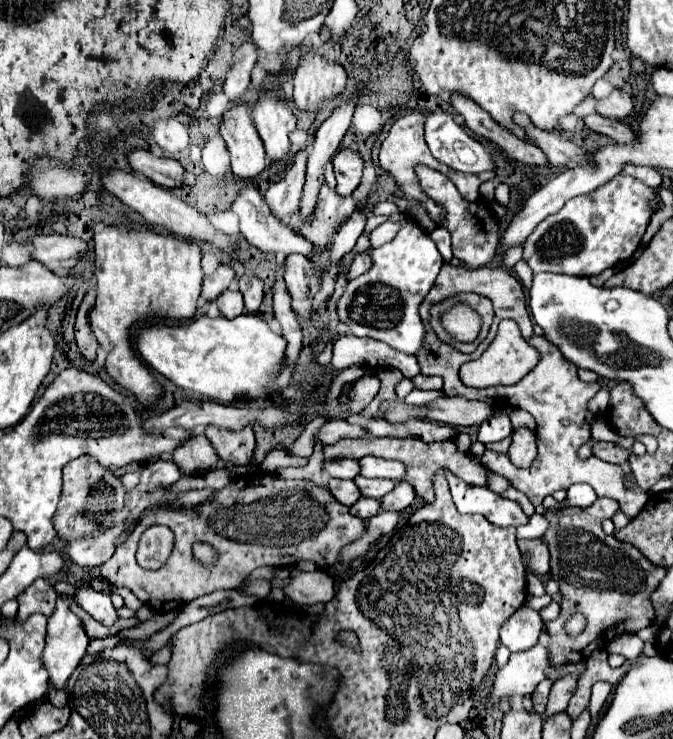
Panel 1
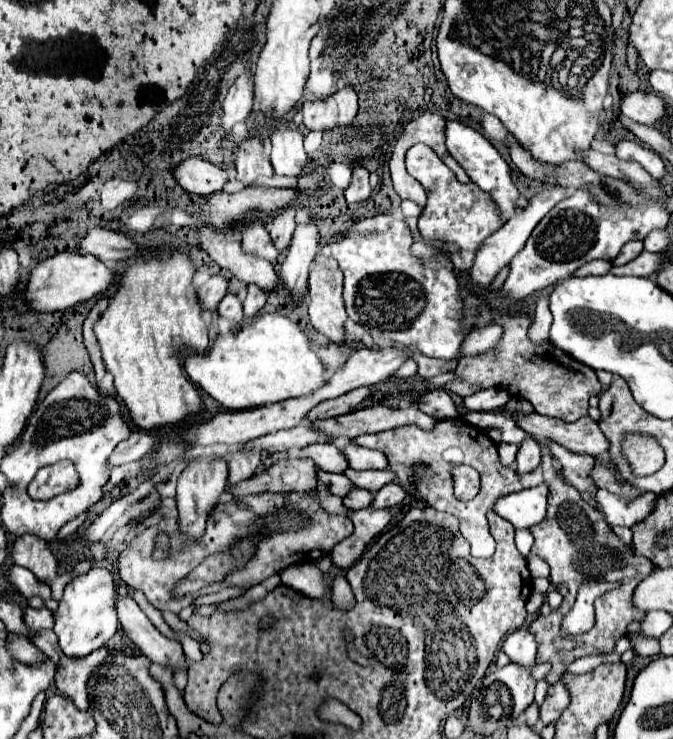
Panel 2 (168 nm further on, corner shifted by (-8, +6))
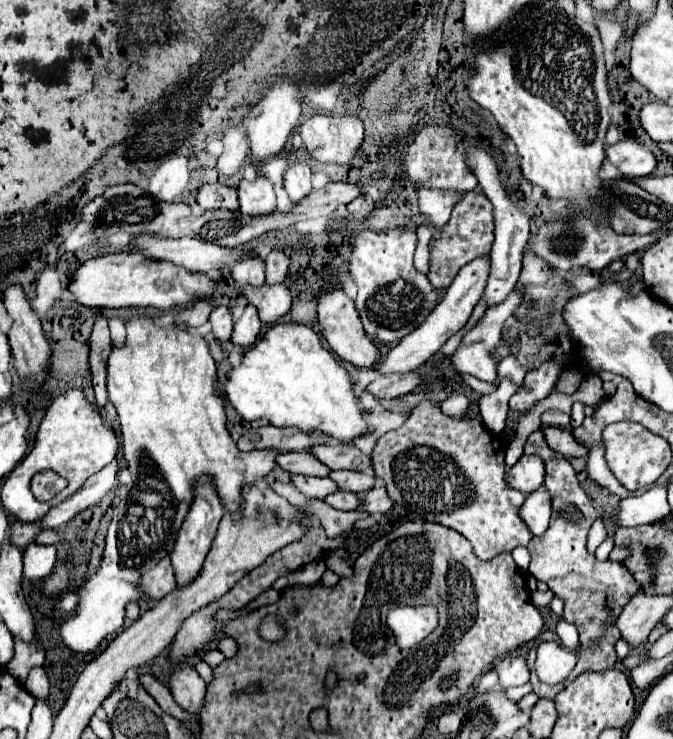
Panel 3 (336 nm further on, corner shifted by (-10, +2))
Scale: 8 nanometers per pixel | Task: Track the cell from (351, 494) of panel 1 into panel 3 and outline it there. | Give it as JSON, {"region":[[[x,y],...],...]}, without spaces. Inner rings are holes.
{"region":[[[293,474],[291,482],[299,492],[303,492],[307,498],[319,498],[323,500],[327,494],[333,494],[337,490],[337,484],[331,478],[311,478],[311,476],[301,476]]]}

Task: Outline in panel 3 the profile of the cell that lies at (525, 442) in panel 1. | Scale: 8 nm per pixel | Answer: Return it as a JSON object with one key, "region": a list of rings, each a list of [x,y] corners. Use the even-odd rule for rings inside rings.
{"region":[[[523,456],[515,466],[505,472],[505,482],[523,494],[531,494],[543,486],[545,464],[539,456]]]}

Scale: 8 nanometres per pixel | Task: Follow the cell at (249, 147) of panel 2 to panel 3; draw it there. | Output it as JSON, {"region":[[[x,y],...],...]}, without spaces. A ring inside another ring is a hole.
{"region":[[[257,176],[255,182],[243,180],[239,184],[239,202],[241,202],[241,212],[247,216],[267,216],[275,212],[275,192],[273,184]]]}

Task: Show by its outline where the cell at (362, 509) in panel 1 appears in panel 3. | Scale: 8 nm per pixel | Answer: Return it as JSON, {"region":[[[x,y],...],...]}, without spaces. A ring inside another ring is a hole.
{"region":[[[337,490],[335,494],[329,494],[325,498],[327,504],[331,504],[337,510],[355,510],[359,506],[359,496],[353,492],[341,492]]]}

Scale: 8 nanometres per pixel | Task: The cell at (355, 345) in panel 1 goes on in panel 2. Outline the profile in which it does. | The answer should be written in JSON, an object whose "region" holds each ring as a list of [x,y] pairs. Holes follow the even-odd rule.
{"region":[[[419,352],[409,354],[409,358],[417,362],[417,374],[421,378],[429,378],[429,376],[435,376],[435,374],[441,374],[441,372],[449,372],[449,370],[455,370],[455,366],[457,366],[457,362],[453,362],[453,360],[429,358],[429,356],[423,356]]]}

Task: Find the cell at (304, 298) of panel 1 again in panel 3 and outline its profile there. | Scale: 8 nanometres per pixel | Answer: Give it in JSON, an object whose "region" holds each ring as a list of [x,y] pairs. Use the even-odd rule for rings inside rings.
{"region":[[[333,288],[327,290],[321,298],[319,298],[319,324],[321,324],[321,332],[325,336],[325,340],[329,342],[331,350],[345,362],[351,362],[357,368],[365,368],[365,370],[373,370],[375,364],[379,362],[379,348],[375,346],[373,340],[367,338],[361,318],[355,310],[353,300],[341,290],[341,288]]]}

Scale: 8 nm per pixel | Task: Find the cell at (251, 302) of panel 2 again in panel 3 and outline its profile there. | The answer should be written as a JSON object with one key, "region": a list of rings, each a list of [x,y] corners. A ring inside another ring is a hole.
{"region":[[[249,304],[249,306],[245,308],[243,316],[235,322],[229,342],[235,344],[235,346],[241,346],[241,348],[249,348],[249,346],[255,344],[259,332],[261,332],[261,320],[259,320],[259,316],[257,316],[255,306]]]}

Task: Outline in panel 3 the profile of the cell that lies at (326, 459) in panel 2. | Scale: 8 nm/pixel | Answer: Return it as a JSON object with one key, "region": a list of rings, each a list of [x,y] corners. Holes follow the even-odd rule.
{"region":[[[281,452],[277,456],[277,464],[287,472],[303,474],[303,476],[327,476],[329,474],[329,468],[323,466],[309,452]]]}

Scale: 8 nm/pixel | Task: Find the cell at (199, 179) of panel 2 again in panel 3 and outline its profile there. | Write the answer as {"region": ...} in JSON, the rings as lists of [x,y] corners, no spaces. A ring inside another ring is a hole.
{"region":[[[219,182],[201,186],[201,190],[197,192],[197,204],[205,210],[217,210],[217,208],[225,208],[225,210],[233,210],[233,212],[239,210],[237,192]]]}

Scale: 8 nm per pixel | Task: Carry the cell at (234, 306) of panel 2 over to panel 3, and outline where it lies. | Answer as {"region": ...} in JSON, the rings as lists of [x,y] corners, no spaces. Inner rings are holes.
{"region":[[[217,306],[211,316],[209,322],[213,326],[213,334],[219,342],[227,342],[233,330],[233,318],[231,318],[231,310],[227,306]]]}

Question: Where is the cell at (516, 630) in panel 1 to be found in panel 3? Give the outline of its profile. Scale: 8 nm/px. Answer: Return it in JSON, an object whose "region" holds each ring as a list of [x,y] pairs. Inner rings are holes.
{"region":[[[519,652],[507,654],[499,664],[493,668],[499,674],[499,686],[509,688],[509,686],[523,686],[529,682],[529,668],[525,658]]]}

